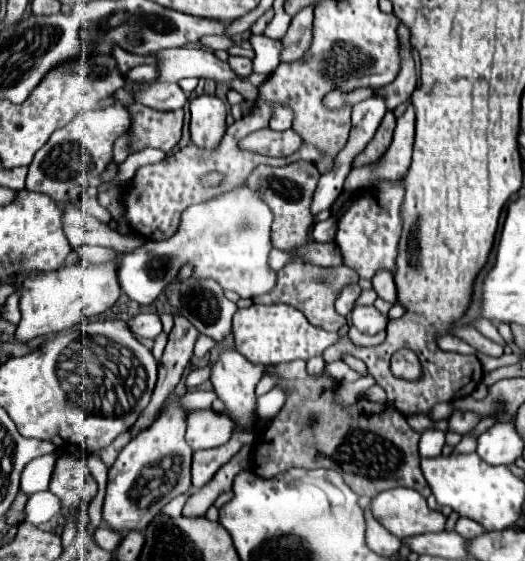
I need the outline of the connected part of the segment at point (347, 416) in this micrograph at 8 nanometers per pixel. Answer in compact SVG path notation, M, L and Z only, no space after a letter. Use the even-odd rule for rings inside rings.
M298 362L268 366L266 370L282 376L282 386L290 388L290 396L264 432L264 442L256 450L254 472L260 478L272 478L294 466L330 468L336 470L358 496L372 498L378 492L398 486L412 488L424 498L430 496L430 486L420 470L420 434L408 426L404 414L388 404L368 400L346 408L338 406L334 402L338 382L332 376L308 376ZM300 390L304 390L304 396L300 396ZM312 416L316 416L314 426L310 426Z

